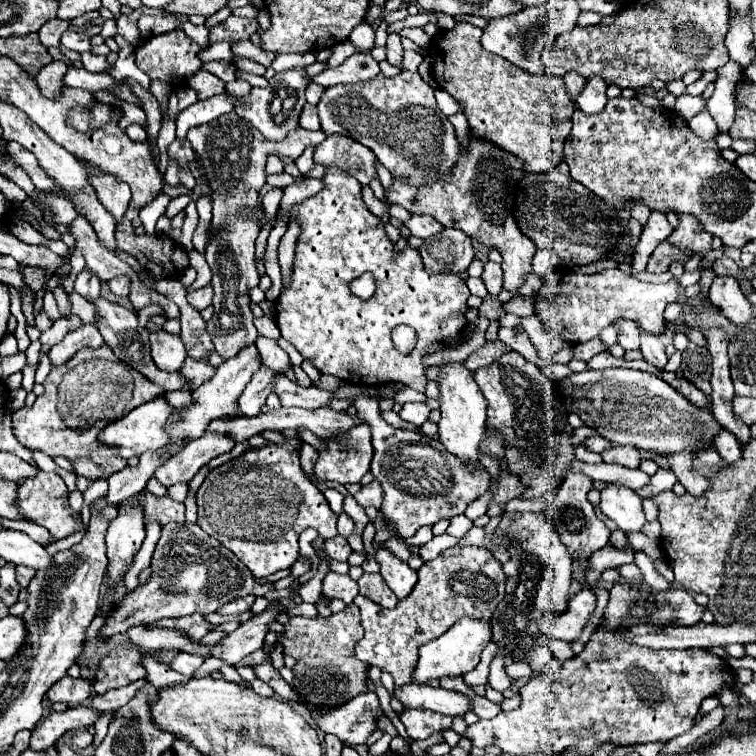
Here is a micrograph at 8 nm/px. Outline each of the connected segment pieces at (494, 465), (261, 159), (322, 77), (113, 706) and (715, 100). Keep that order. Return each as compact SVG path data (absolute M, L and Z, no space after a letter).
M484 454L481 455L480 461L491 474L493 484L496 484L498 480L498 474L501 469L500 461Z
M234 111L232 113L226 113L226 115L220 115L216 117L214 121L206 123L206 125L198 125L198 127L192 127L188 131L188 141L192 143L192 149L196 151L196 157L200 159L200 165L204 167L204 175L206 175L206 181L208 181L208 187L212 189L212 227L216 227L216 235L212 235L212 239L206 243L206 251L204 251L204 257L212 269L212 287L216 291L214 295L214 315L212 319L206 323L206 329L212 337L212 343L216 347L216 351L220 353L220 357L228 359L228 357L234 357L242 347L250 345L256 341L258 333L256 333L256 327L254 327L254 315L250 311L250 289L258 287L260 283L260 273L256 269L256 263L254 263L254 241L260 233L260 227L254 219L254 213L252 215L246 215L246 213L240 213L240 207L246 205L250 211L256 211L262 207L260 203L260 189L262 189L262 183L266 179L266 173L264 173L264 165L266 165L266 159L274 153L278 155L278 151L286 151L288 157L292 159L298 159L306 147L310 145L316 145L316 143L322 143L326 139L324 131L304 131L304 129L298 129L296 133L290 133L284 141L280 143L272 143L272 141L266 141L248 121L240 119Z
M354 53L350 55L342 65L334 69L326 69L320 75L316 75L312 81L322 87L334 87L338 83L360 83L374 79L380 73L378 61L370 53Z
M140 679L136 683L128 683L122 689L110 689L104 695L96 695L92 697L90 705L98 711L116 711L120 707L124 707L124 703L132 701L132 697L136 697L136 693L148 685L148 679Z
M728 61L724 67L720 67L716 79L716 91L708 99L708 111L718 125L718 135L722 135L734 123L738 79L742 79L742 67L738 63Z

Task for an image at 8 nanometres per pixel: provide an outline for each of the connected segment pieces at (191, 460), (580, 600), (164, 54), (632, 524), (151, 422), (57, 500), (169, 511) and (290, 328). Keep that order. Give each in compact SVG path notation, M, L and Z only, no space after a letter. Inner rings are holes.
M204 431L200 439L192 439L192 443L188 443L180 453L168 459L166 465L158 467L154 477L164 487L170 487L178 481L188 483L208 461L232 451L234 445L236 439L232 439L230 435L212 435L210 431Z
M582 589L568 601L568 607L562 615L544 615L544 619L540 619L540 629L554 639L574 641L582 635L594 609L596 593L592 589Z
M174 29L162 35L154 35L148 37L142 45L136 47L136 65L138 69L142 69L146 75L150 75L150 79L158 79L164 81L168 85L178 85L188 81L194 73L198 73L202 69L202 61L198 59L200 47L194 39L190 39L182 29Z
M610 483L606 489L602 489L600 509L624 533L642 531L642 527L646 525L644 507L642 507L640 497L624 485Z
M160 395L152 403L144 403L136 409L132 409L122 419L116 419L106 425L106 429L100 433L102 443L118 445L118 447L130 447L138 455L146 449L160 449L164 443L168 443L168 415L172 411L178 411L168 405L166 397Z
M40 471L36 477L24 481L22 485L18 485L18 495L20 495L22 515L26 519L32 519L34 523L46 527L56 539L74 535L74 533L84 529L82 517L70 507L66 483L64 483L64 479L58 473L44 473L44 471Z
M140 491L140 493L132 495L130 499L126 499L124 503L120 503L120 507L128 507L128 505L142 507L146 525L152 521L158 521L160 525L184 523L184 503L178 503L178 501L170 499L168 495L156 497L150 491Z
M328 169L324 175L324 189L314 197L292 207L290 217L300 223L300 237L296 241L296 257L294 257L294 273L290 289L284 291L278 299L276 323L286 341L290 341L304 359L310 359L320 373L328 373L338 377L340 381L374 387L386 383L402 383L420 393L426 391L426 375L422 357L426 357L426 349L432 343L456 341L466 321L468 297L470 291L458 275L430 275L424 271L424 263L420 263L420 255L416 249L408 247L404 251L396 251L392 241L388 239L382 221L372 215L362 199L362 185L352 179L346 171ZM364 271L374 273L376 277L376 293L362 301L354 297L348 289L348 283L362 275ZM396 325L410 325L418 333L418 345L410 355L402 355L394 349L390 331Z

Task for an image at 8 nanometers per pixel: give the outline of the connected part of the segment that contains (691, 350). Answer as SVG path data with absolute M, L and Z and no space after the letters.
M690 343L688 349L682 353L682 365L680 371L682 375L692 381L700 391L710 395L710 363L712 357L708 355L708 349L700 349L698 345Z

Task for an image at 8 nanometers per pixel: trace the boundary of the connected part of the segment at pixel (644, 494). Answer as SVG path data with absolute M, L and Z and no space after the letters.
M658 469L654 473L654 477L650 479L650 483L642 489L638 489L636 493L642 497L642 499L652 499L654 495L662 493L662 491L670 491L674 485L676 485L676 475L672 473L672 469Z

